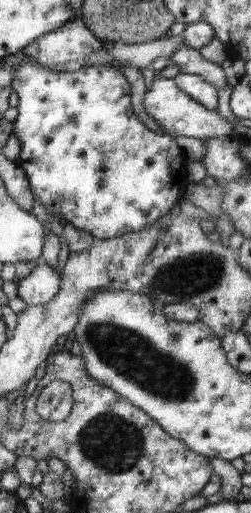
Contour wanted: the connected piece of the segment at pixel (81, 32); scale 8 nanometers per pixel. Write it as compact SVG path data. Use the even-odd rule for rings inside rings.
M75 17L60 29L30 42L22 53L50 69L56 69L58 65L70 65L72 68L103 45L104 41L95 36L81 19Z

